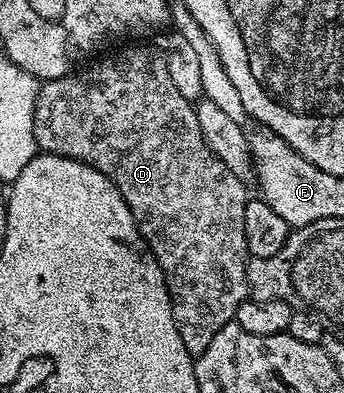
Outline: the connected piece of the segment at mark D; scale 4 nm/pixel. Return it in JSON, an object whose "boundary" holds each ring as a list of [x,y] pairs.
{"boundary":[[[149,43],[130,45],[133,45],[130,49],[119,50],[117,57],[105,57],[82,73],[70,72],[38,88],[33,112],[35,143],[40,152],[81,161],[115,183],[142,239],[149,237],[147,243],[153,241],[151,252],[157,249],[154,255],[165,273],[179,339],[183,339],[183,347],[196,359],[207,351],[211,339],[219,335],[222,327],[236,318],[239,303],[250,296],[247,279],[250,255],[243,231],[247,185],[229,172],[215,151],[207,147],[203,131],[199,131],[196,108],[171,83],[164,52],[152,49]]]}

